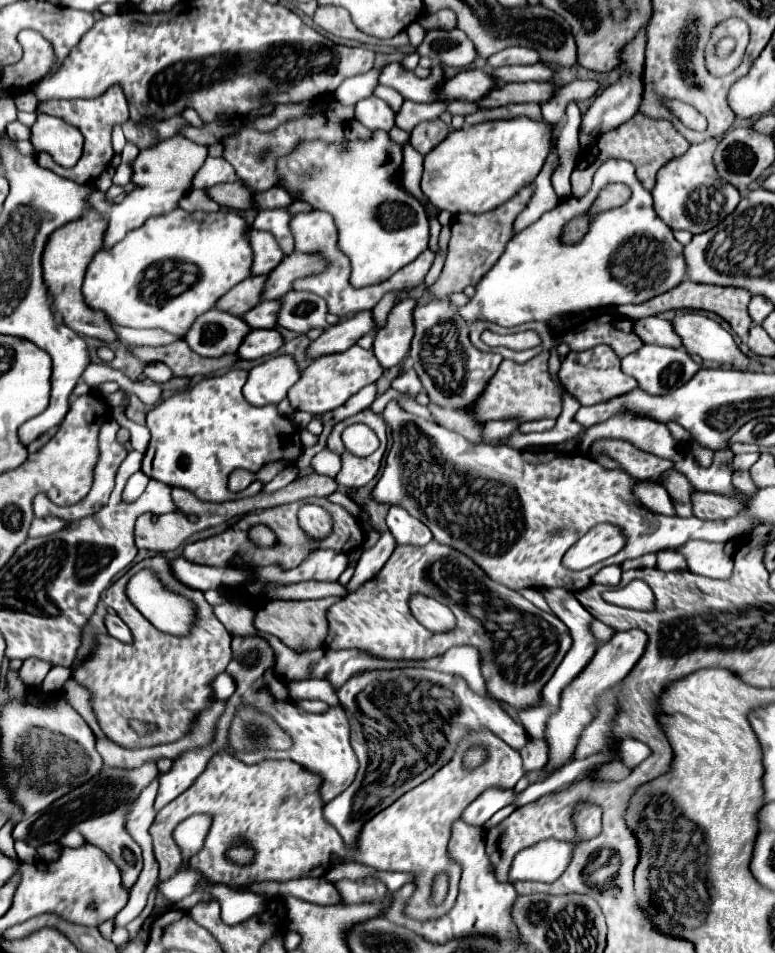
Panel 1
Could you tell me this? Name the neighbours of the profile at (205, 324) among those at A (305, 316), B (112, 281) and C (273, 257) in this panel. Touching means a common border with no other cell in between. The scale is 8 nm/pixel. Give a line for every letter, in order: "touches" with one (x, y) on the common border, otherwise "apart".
A: apart
B: touches (195, 319)
C: apart

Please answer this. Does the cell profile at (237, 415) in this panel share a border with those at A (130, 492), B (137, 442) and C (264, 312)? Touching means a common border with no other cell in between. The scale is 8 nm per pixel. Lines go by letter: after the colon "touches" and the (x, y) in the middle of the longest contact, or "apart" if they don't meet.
A: touches (145, 474)
B: touches (149, 437)
C: apart

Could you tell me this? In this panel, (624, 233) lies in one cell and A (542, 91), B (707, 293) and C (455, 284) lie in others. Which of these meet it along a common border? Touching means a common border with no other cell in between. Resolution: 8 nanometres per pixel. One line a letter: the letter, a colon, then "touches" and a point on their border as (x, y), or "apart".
A: apart
B: touches (651, 297)
C: touches (498, 260)

